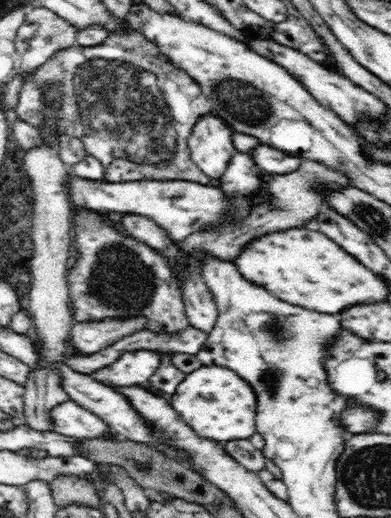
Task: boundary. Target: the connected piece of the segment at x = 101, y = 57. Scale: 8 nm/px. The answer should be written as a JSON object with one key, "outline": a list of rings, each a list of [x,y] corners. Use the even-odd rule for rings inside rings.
{"outline":[[[130,28],[119,33],[109,33],[103,43],[93,47],[75,45],[55,52],[43,63],[31,80],[41,89],[51,82],[61,86],[61,99],[55,103],[56,125],[64,136],[77,138],[84,144],[86,153],[96,158],[105,168],[103,181],[121,183],[127,181],[193,181],[201,185],[214,184],[190,157],[188,138],[195,122],[211,111],[211,100],[200,93],[199,85],[187,72],[175,66],[155,43],[142,33]],[[131,151],[137,151],[133,157]]]}

